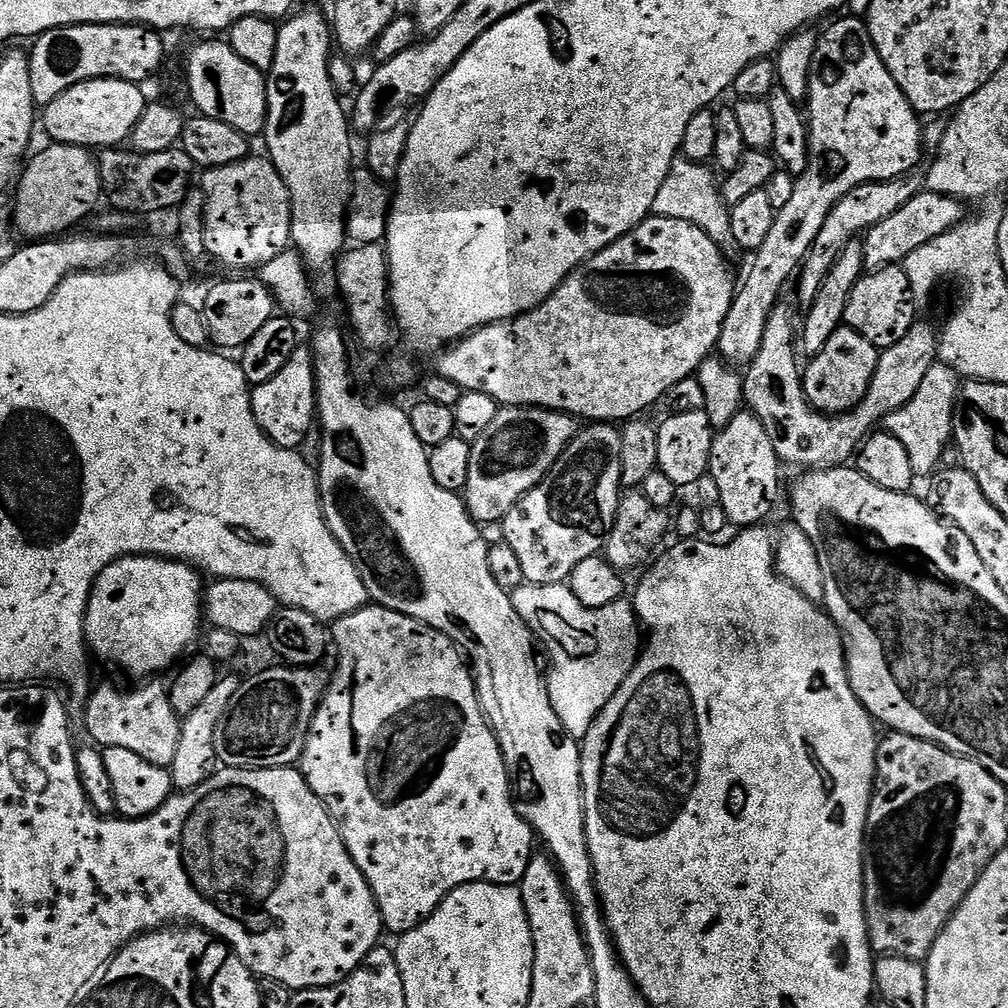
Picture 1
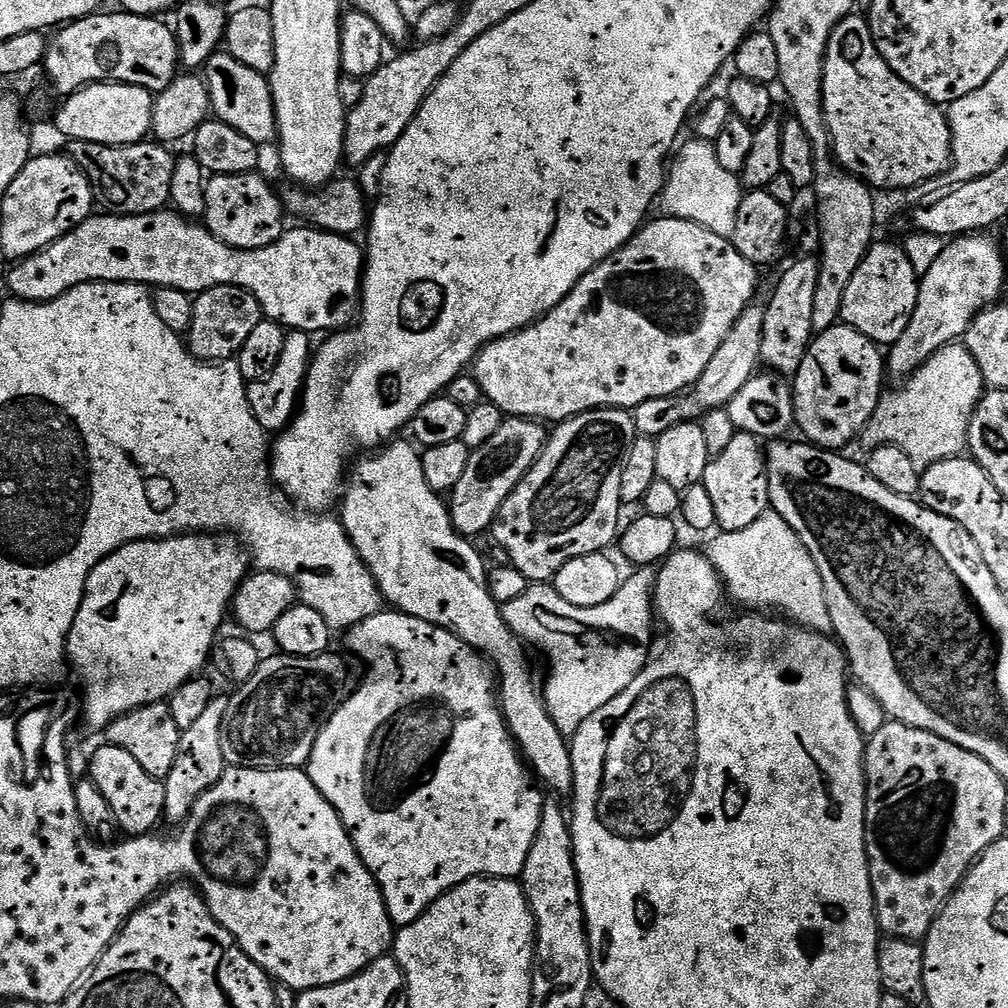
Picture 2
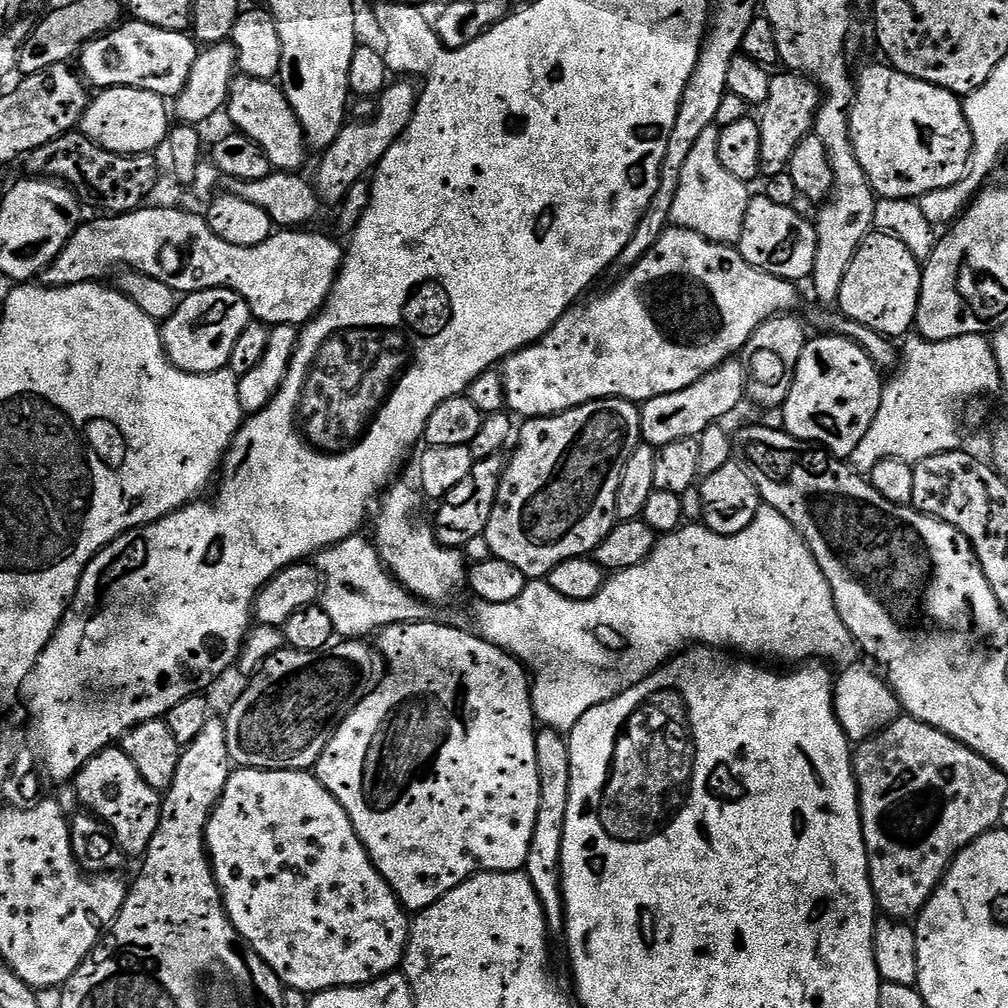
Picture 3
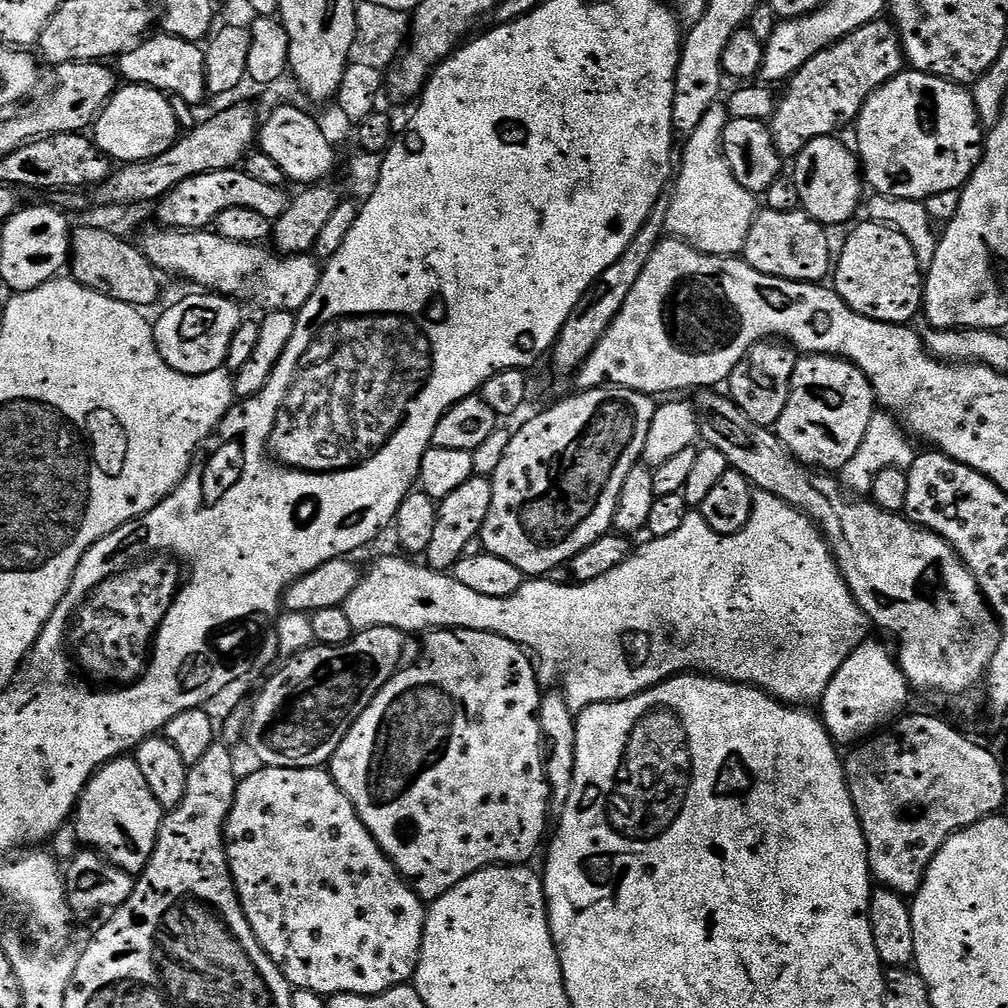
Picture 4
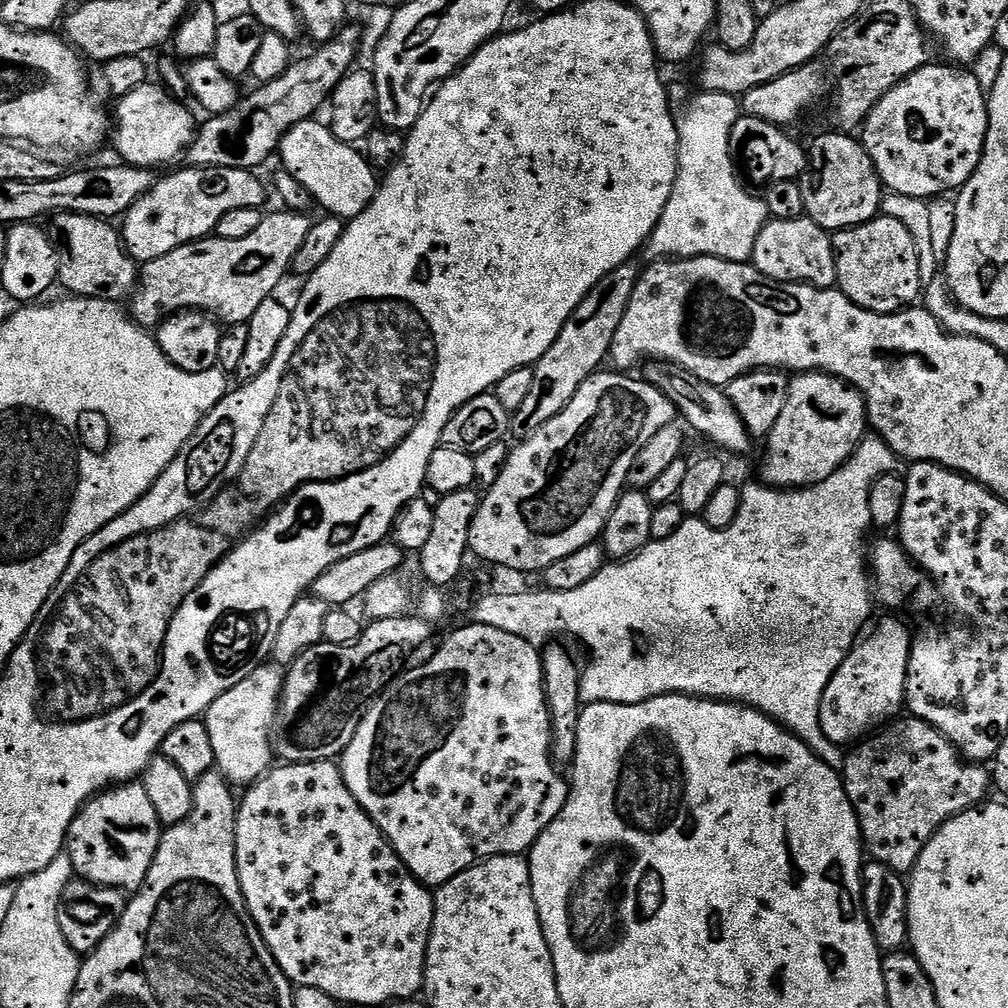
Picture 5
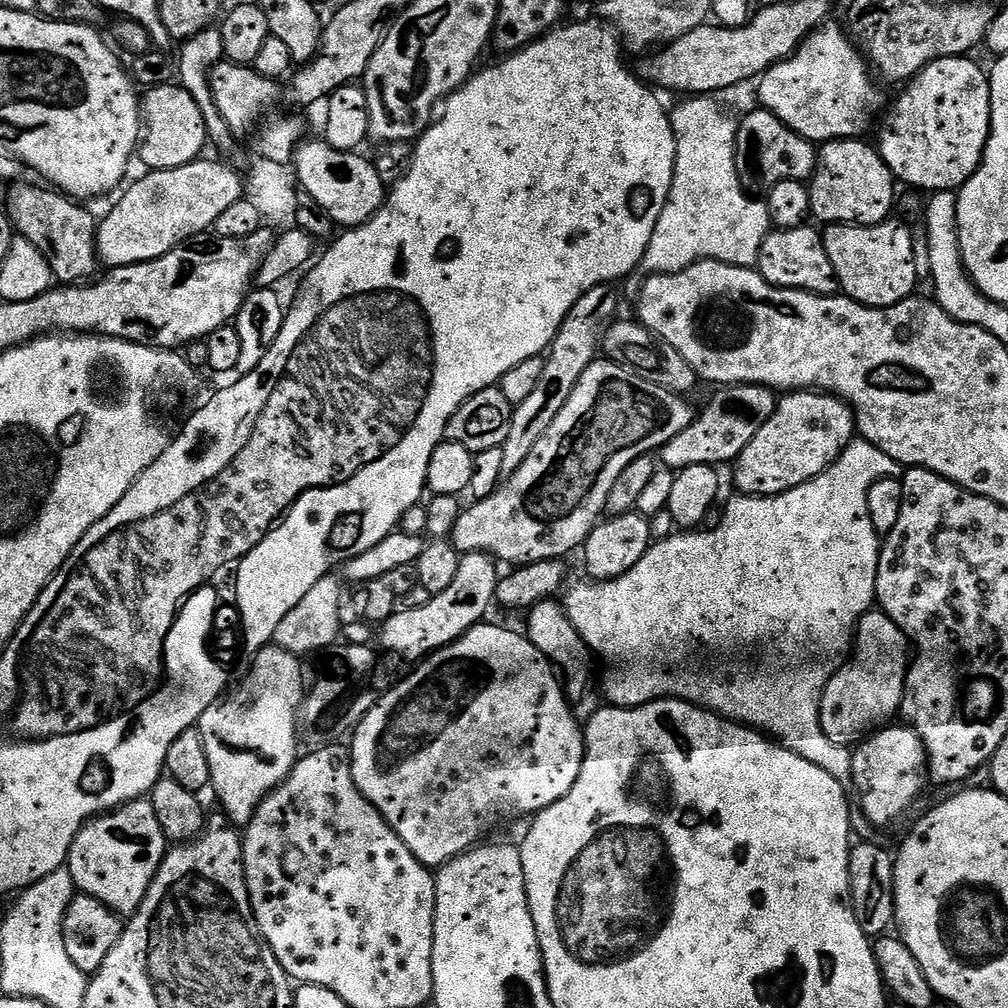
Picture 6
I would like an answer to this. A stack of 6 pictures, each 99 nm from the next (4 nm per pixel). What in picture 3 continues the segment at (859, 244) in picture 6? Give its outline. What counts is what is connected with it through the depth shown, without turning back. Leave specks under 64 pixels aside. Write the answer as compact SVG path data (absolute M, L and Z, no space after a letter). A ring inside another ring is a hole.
M873 230L862 246L858 246L854 262L846 269L846 278L842 278L838 312L883 336L904 338L913 331L916 322L921 286L921 261L916 260L898 238L888 232Z

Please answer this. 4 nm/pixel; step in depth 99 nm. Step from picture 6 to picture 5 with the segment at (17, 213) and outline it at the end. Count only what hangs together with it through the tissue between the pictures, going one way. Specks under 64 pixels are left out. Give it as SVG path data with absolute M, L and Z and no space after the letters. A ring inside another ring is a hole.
M58 212L51 217L52 228L50 227L50 235L53 244L56 246L56 257L58 258L58 284L59 287L64 287L65 293L71 294L76 298L83 298L85 300L111 300L113 302L124 302L131 297L132 293L136 290L136 285L138 283L138 264L137 261L132 259L132 256L128 253L128 249L124 247L124 241L122 239L121 233L116 232L111 228L109 221L107 219L98 216L83 216L77 212Z

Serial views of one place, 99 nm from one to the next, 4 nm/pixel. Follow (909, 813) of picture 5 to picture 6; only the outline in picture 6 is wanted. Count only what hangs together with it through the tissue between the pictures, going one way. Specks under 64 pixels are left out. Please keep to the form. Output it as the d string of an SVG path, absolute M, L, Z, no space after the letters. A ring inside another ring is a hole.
M885 726L860 740L852 753L851 791L860 799L858 811L872 823L873 828L883 830L887 824L900 820L916 804L924 792L928 752L922 738L913 728Z

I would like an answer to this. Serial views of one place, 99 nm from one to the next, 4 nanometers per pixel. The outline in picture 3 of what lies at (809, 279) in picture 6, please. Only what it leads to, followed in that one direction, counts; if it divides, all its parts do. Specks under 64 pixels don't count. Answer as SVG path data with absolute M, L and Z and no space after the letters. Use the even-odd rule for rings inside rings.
M763 194L753 195L748 201L746 218L742 222L742 234L738 247L742 258L766 274L774 274L783 280L807 281L814 270L814 254L818 254L816 226L811 219L796 213L795 207L778 206Z

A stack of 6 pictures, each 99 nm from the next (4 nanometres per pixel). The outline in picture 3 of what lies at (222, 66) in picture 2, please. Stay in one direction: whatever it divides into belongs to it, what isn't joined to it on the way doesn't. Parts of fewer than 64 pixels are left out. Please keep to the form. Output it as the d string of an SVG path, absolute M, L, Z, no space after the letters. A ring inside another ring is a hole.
M241 75L232 81L232 92L228 96L226 116L232 119L233 129L248 136L270 158L273 169L281 172L296 172L304 164L310 153L309 145L304 139L304 131L284 96L284 89L271 80L255 80Z

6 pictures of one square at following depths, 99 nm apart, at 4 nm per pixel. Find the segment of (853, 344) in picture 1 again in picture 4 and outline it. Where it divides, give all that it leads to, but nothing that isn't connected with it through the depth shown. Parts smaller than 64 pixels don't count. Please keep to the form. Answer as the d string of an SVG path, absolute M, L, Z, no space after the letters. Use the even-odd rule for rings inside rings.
M804 354L797 359L792 393L774 431L801 464L820 470L842 470L862 446L876 407L872 384L858 366L839 356Z

